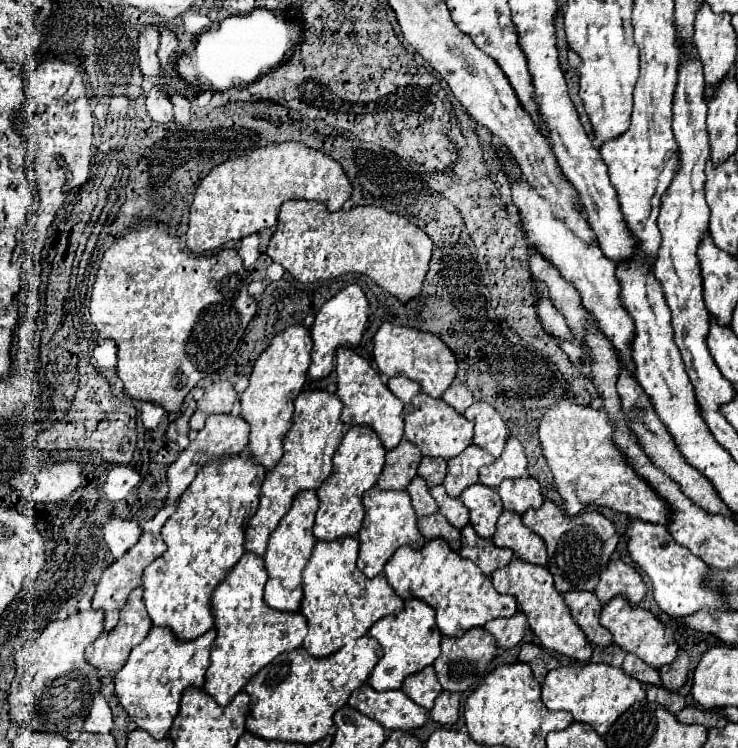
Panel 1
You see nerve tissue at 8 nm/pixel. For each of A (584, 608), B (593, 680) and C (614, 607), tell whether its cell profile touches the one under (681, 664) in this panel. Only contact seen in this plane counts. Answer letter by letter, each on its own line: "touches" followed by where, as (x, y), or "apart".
A: apart
B: apart
C: touches (669, 662)

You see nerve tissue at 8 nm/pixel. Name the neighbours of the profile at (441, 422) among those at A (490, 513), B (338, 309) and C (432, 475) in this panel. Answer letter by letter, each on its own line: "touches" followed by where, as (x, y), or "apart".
A: apart
B: apart
C: touches (435, 457)

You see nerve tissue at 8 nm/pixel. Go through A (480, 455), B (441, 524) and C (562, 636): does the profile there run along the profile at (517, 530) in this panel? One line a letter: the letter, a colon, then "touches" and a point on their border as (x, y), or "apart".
A: apart
B: apart
C: touches (530, 561)

